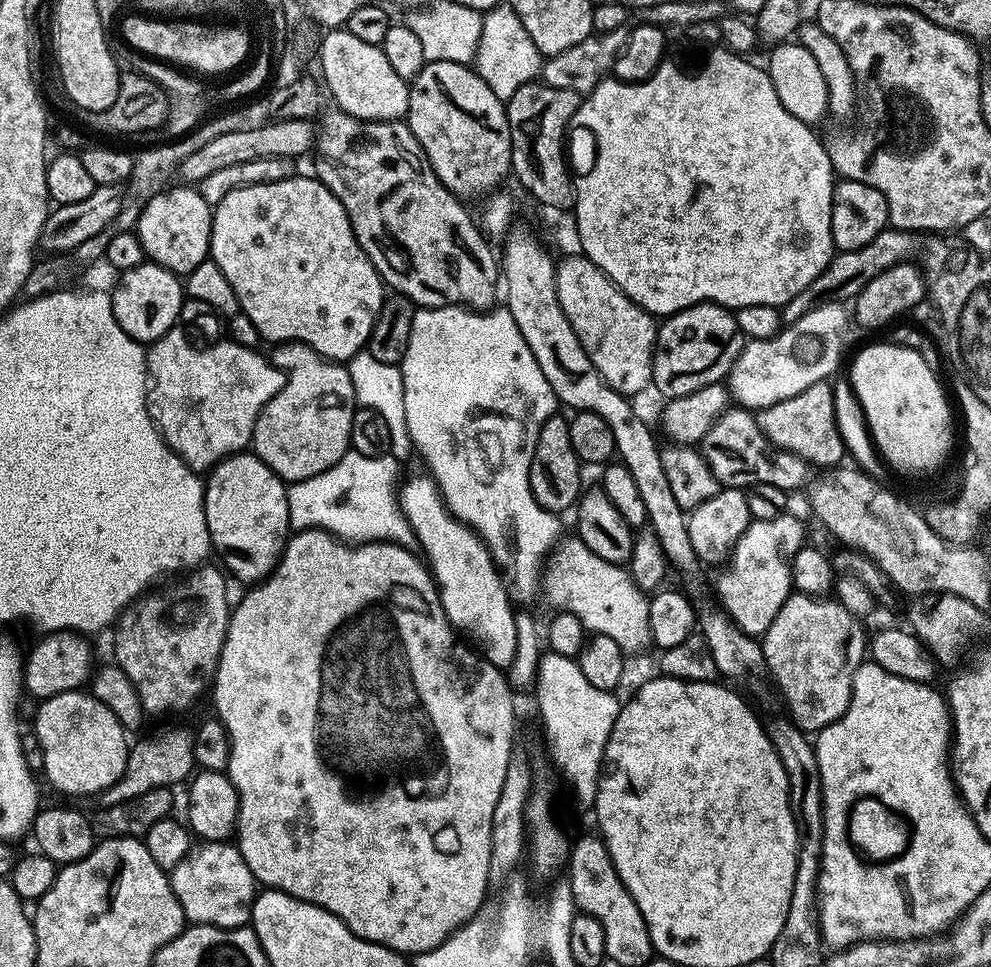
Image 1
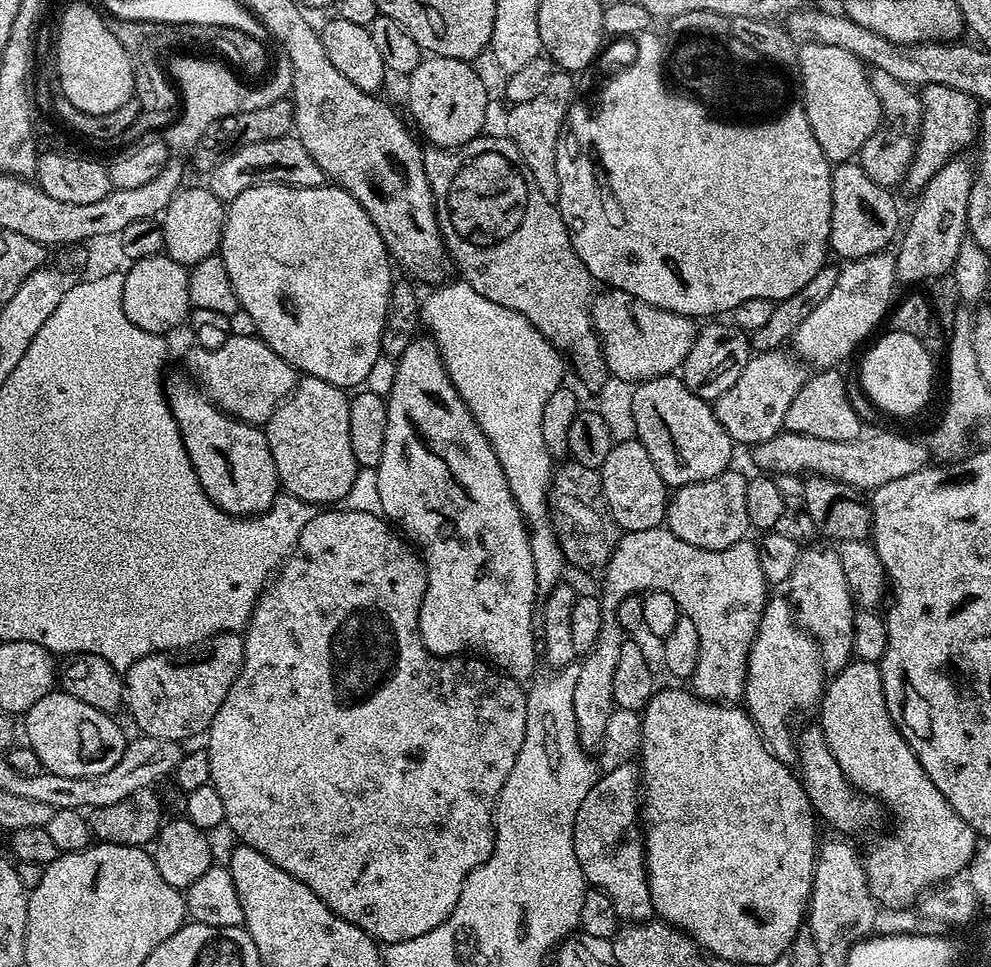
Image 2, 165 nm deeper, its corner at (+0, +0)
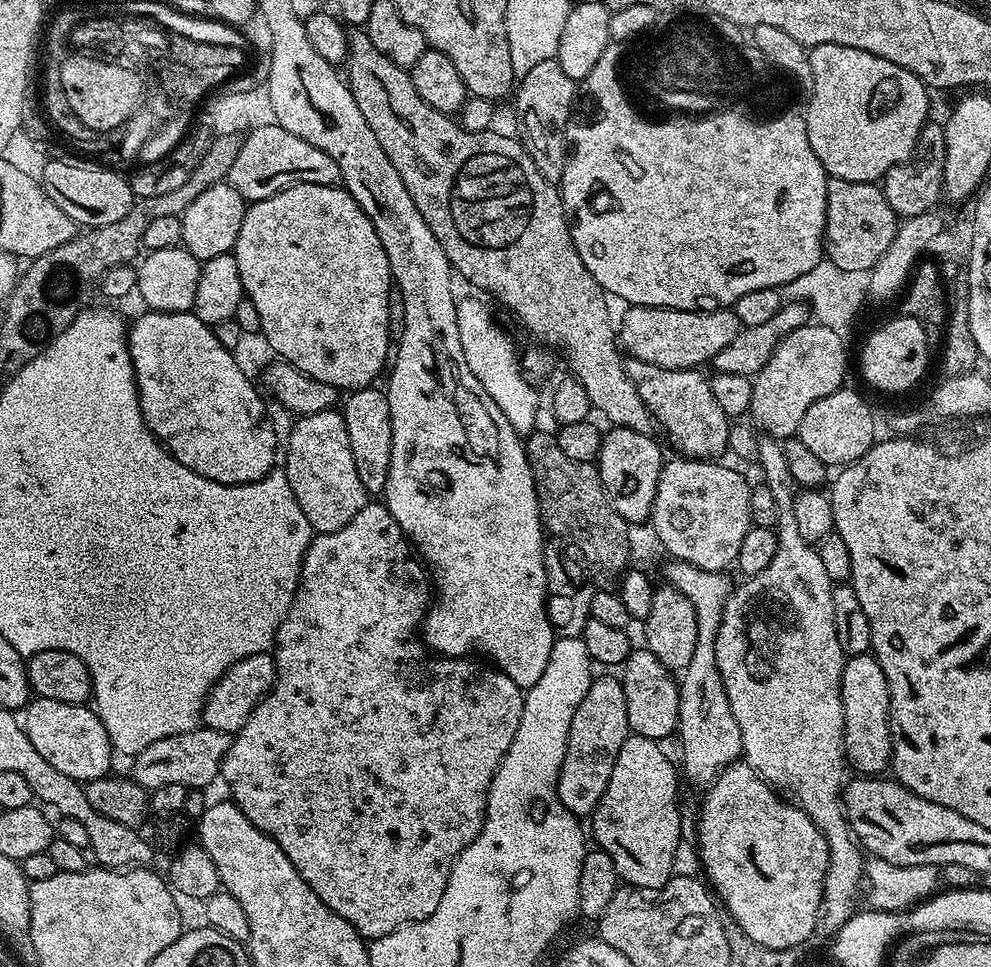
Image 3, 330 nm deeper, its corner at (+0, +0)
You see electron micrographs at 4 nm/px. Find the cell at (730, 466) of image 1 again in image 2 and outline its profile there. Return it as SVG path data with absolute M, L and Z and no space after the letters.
M781 430L774 438L755 445L751 452L752 460L760 467L757 469L761 473L825 476L857 490L874 490L878 486L886 486L886 482L894 482L894 478L906 478L906 474L918 471L920 460L914 458L914 438L911 435L899 436L896 432L876 432L873 436L862 434L850 442L826 442L826 438L810 438L806 434Z

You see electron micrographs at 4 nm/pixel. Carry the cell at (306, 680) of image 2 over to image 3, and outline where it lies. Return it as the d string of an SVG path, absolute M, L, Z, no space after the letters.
M370 502L366 506L362 506L362 510L358 510L358 514L354 514L354 518L350 518L350 522L346 526L342 526L342 530L313 535L312 543L309 544L300 567L300 582L296 586L296 597L292 600L290 610L276 635L274 645L276 681L274 686L271 692L261 700L258 707L252 711L250 718L242 725L239 732L233 735L230 750L220 767L222 781L224 780L229 794L232 795L229 796L231 803L237 804L242 810L242 814L246 814L246 818L250 818L250 822L254 822L254 826L258 826L258 830L262 830L267 836L272 836L274 842L278 842L278 846L282 846L282 854L286 854L286 858L290 858L294 870L298 870L298 874L310 886L310 890L314 890L314 894L318 894L318 898L322 898L322 902L326 902L326 906L330 906L330 910L334 910L334 914L346 918L346 922L350 922L350 926L354 926L354 930L358 930L360 935L365 938L385 936L396 928L401 928L403 924L412 924L415 920L430 918L430 914L434 914L434 910L438 910L438 902L442 902L442 894L446 890L446 882L450 878L452 864L458 858L458 854L462 854L462 850L466 850L466 846L470 846L470 842L474 842L478 838L478 834L482 830L484 811L488 805L488 791L492 785L492 779L502 762L502 758L506 758L506 750L510 750L510 746L514 742L514 734L518 734L518 722L522 722L524 692L499 668L489 666L484 662L477 662L472 658L437 655L432 658L436 660L427 660L426 657L420 656L419 650L416 649L416 640L418 644L418 629L421 627L426 609L430 604L428 588L430 592L430 576L425 565L418 559L409 537L405 536L398 526L398 522L394 522L390 510L383 502Z

